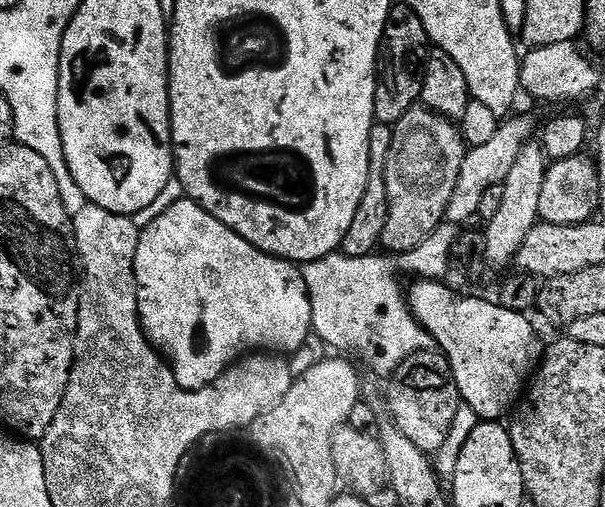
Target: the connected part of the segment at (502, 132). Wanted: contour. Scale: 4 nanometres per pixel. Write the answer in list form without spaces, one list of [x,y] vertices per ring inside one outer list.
[[[509,116],[500,123],[494,138],[488,144],[479,144],[466,153],[463,160],[463,172],[459,172],[459,184],[455,184],[455,196],[451,196],[451,204],[445,213],[446,219],[453,224],[462,224],[468,218],[477,218],[479,203],[483,200],[483,192],[487,188],[495,188],[507,180],[515,160],[519,160],[519,152],[530,141],[533,134],[533,122],[529,118],[513,118]]]

